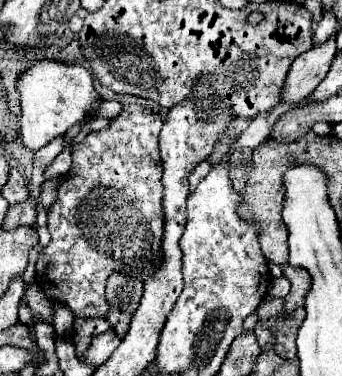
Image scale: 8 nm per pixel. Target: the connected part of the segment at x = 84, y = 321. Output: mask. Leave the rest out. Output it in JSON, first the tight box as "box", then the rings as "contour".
{"box":[72,318,110,356],"contour":[[[76,318],[74,320],[74,338],[72,338],[76,344],[76,356],[80,356],[80,350],[84,350],[84,346],[88,346],[92,336],[102,334],[108,328],[110,328],[110,324],[106,318]]]}

